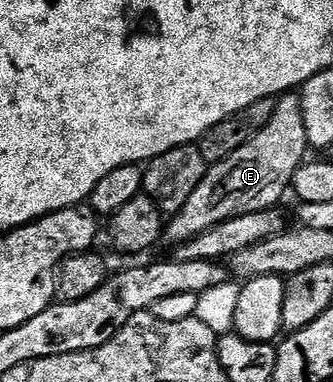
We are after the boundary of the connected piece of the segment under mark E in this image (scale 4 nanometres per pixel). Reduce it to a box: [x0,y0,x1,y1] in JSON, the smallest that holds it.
[164,92,310,247]

